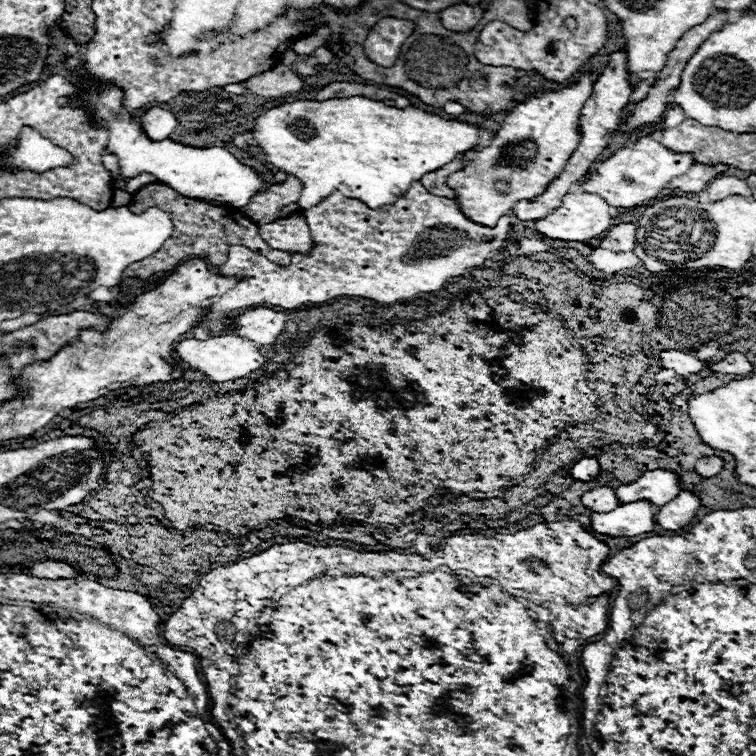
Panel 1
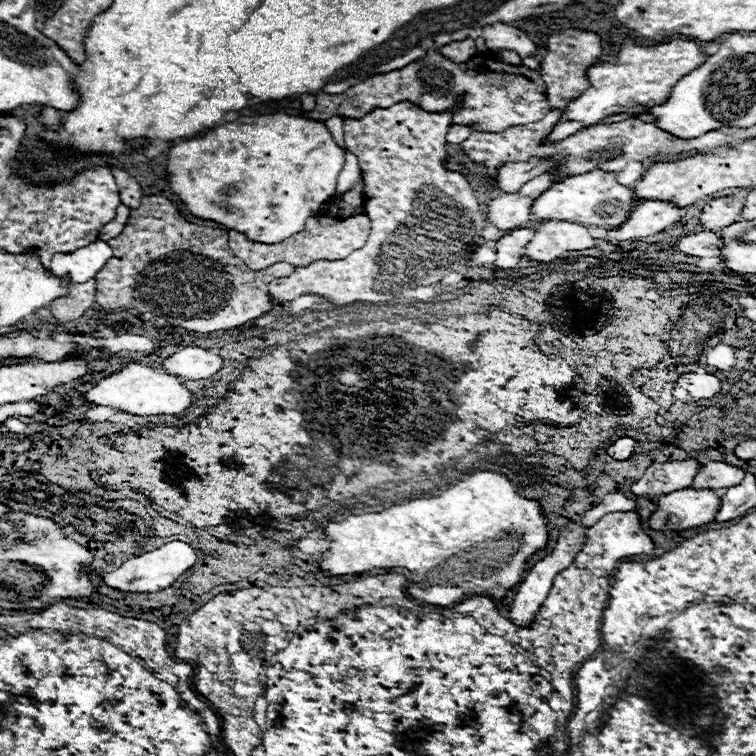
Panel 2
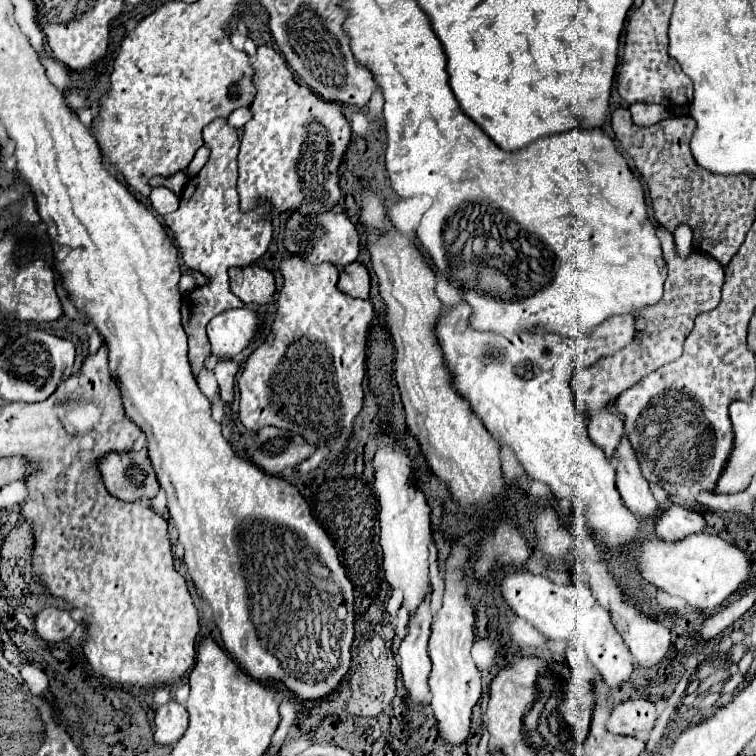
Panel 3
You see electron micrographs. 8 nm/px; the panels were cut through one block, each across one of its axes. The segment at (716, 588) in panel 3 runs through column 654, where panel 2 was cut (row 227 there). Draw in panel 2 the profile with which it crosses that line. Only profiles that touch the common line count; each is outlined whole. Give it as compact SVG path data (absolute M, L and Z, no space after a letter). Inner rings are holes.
M548 220L540 224L534 238L528 242L526 256L536 262L552 262L562 258L568 250L588 250L594 246L596 240L586 226L578 222Z

